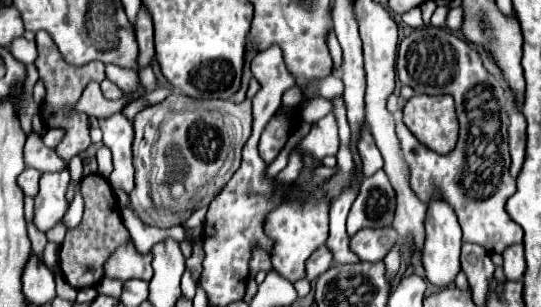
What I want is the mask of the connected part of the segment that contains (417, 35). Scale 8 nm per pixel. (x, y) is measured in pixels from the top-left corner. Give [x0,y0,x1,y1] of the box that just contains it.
[396,26,523,254]

